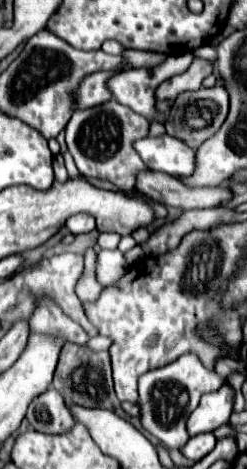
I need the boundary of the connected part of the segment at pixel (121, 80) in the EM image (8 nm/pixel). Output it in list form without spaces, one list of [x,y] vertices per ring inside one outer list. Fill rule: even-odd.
[[[183,53],[183,55],[171,55],[165,63],[161,63],[159,67],[153,67],[153,69],[123,71],[109,81],[113,99],[131,107],[135,113],[147,117],[149,121],[165,123],[167,117],[161,111],[157,111],[157,107],[155,107],[155,103],[157,103],[155,89],[165,79],[187,71],[191,61],[193,61],[193,53]]]

